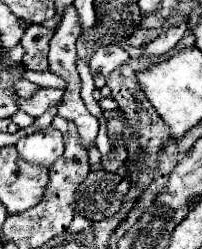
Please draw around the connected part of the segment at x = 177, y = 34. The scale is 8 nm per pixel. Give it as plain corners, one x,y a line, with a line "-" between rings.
181,22
179,26
171,26
159,38
155,38
153,42
149,42
143,48
143,56
161,56
161,54
167,54
183,38
183,32
185,32
185,22

